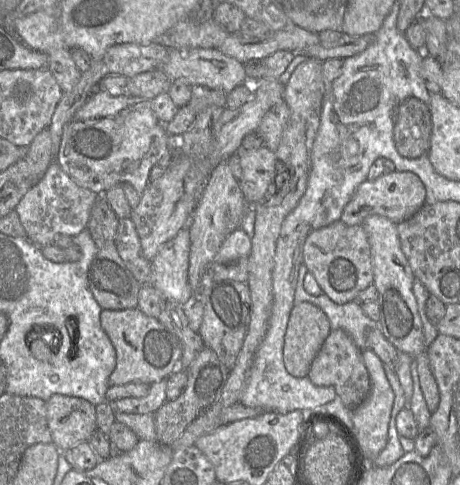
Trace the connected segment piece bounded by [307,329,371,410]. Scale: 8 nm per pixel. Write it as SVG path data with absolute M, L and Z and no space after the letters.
M331 330L311 363L307 377L316 386L333 386L343 404L354 410L368 397L371 385L368 370L362 358L363 351L343 330Z

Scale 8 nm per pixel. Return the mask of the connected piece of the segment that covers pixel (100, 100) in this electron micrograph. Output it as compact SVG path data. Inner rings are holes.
M98 89L65 125L55 160L77 185L97 194L129 183L142 195L150 183L153 166L168 149L169 138L153 112L151 100L112 96Z

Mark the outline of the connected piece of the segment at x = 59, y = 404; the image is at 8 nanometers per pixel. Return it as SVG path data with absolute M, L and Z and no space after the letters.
M54 394L46 406L52 442L61 452L89 441L97 429L96 406L83 398Z

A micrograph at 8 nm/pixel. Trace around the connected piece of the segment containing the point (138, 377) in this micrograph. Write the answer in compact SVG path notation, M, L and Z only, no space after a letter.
M138 307L102 309L100 323L116 351L116 367L109 378L110 386L139 382L152 385L167 379L180 366L182 346L158 318L147 316Z

